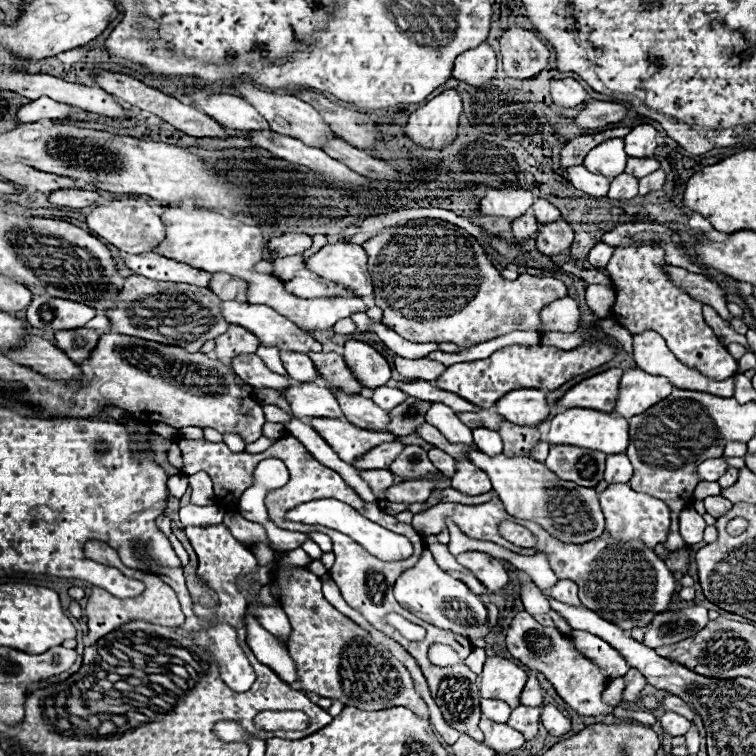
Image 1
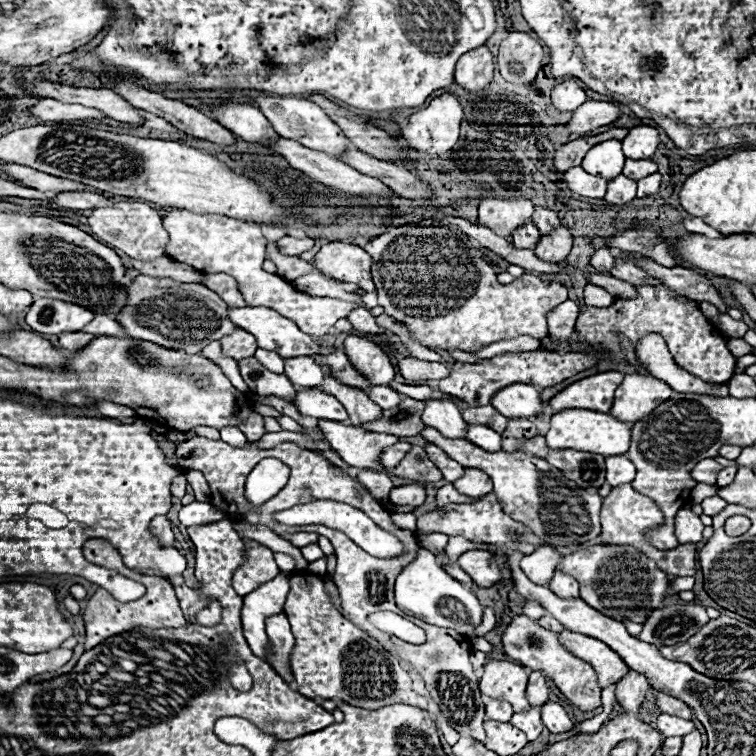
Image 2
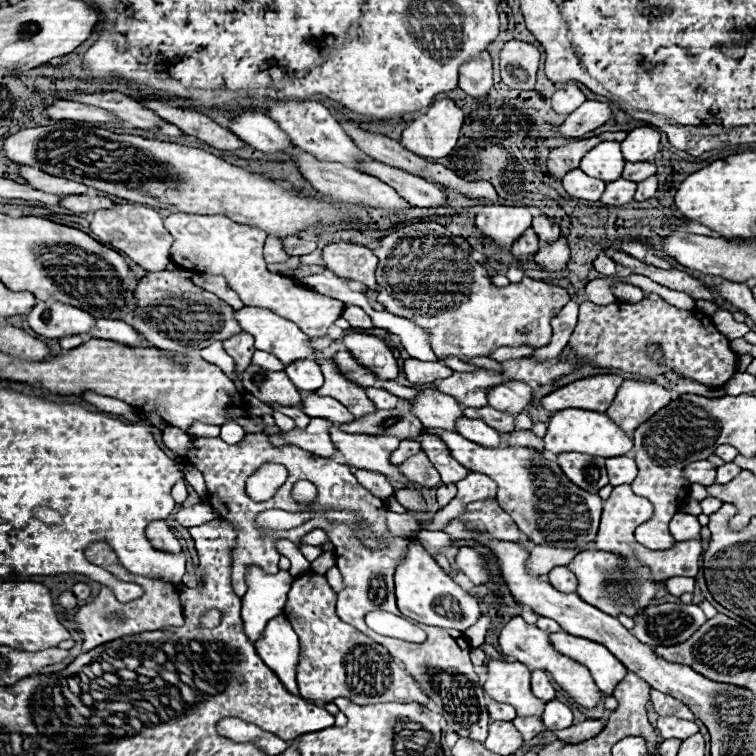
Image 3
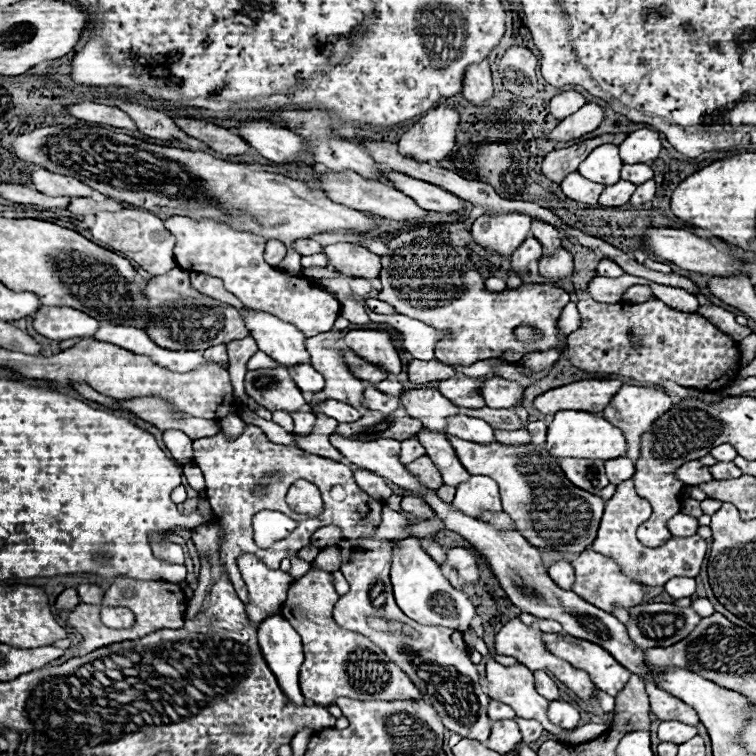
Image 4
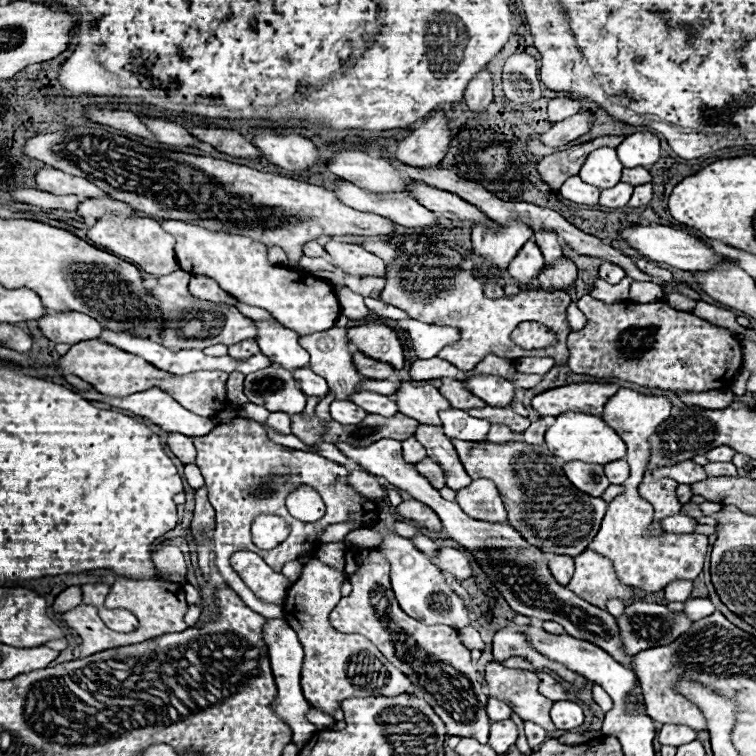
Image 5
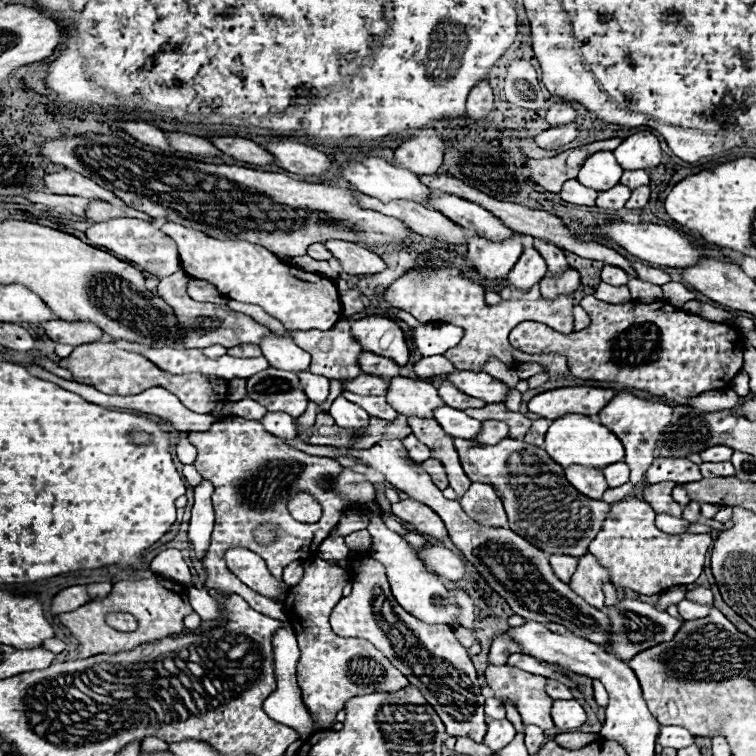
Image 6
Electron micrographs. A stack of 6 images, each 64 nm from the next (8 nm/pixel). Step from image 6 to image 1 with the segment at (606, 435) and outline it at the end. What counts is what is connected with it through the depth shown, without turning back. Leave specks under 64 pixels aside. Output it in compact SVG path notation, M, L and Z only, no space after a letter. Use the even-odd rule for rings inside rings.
M568 408L550 420L548 442L600 450L606 454L618 454L618 452L624 452L628 446L628 422L626 422L626 418L622 418L614 412L608 414L608 412L592 410L592 408Z

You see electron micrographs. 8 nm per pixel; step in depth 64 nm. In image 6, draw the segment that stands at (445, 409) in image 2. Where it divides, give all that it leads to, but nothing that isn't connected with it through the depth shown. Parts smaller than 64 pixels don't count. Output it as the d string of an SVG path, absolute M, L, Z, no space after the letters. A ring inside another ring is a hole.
M400 376L390 380L390 390L386 396L400 414L418 418L434 418L434 408L444 404L438 390L430 382Z

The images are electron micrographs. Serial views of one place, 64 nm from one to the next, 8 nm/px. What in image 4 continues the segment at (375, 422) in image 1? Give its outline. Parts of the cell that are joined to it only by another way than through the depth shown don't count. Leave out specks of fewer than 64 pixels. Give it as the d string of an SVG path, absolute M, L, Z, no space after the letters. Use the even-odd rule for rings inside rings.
M324 332L322 336L314 336L314 338L306 340L308 352L312 356L310 362L326 380L324 392L314 393L312 401L314 403L326 400L326 398L334 398L334 400L354 406L356 410L362 410L364 408L362 406L364 382L350 374L350 370L344 364L342 352L330 348L340 338L342 338L342 334L338 334L338 332Z

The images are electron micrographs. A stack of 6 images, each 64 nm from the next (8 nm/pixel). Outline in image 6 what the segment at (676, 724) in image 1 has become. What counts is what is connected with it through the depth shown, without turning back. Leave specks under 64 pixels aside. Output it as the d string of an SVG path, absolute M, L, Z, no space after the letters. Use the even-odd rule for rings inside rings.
M662 726L660 734L658 734L658 744L662 744L664 748L686 748L686 744L694 742L694 734L690 734L686 728L682 726Z

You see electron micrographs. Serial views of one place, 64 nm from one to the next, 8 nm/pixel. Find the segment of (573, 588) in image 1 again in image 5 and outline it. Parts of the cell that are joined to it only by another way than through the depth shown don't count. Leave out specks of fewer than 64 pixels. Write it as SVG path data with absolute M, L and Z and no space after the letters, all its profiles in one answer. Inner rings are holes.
M558 554L548 562L548 568L550 568L552 576L558 580L558 584L568 586L568 582L572 580L572 574L574 574L574 558Z

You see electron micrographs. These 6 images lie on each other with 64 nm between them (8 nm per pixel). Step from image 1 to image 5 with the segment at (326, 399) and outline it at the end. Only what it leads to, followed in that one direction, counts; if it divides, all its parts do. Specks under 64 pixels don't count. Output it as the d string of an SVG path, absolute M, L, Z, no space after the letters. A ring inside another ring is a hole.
M334 400L330 404L330 416L340 424L360 424L366 412L348 400Z

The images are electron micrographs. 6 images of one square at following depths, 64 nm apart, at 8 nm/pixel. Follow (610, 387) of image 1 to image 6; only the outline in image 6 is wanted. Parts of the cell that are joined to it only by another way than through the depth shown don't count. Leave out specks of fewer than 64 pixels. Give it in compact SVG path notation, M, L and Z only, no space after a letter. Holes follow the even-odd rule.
M570 386L556 388L534 396L528 402L528 410L556 420L562 414L584 414L596 416L616 392L612 388L594 388L594 386Z

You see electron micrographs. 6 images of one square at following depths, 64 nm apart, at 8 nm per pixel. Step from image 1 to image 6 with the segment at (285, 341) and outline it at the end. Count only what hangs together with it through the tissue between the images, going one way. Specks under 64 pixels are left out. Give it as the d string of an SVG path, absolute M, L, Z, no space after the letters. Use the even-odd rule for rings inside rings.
M270 332L262 338L260 348L264 358L270 362L270 366L278 370L300 372L300 370L308 370L310 366L310 354L298 348L290 338L290 334Z

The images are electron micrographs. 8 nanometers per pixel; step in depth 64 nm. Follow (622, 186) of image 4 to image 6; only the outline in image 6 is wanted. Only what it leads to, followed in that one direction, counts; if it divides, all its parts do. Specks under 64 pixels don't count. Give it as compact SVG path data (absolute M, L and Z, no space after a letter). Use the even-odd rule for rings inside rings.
M616 184L614 188L610 190L602 190L598 194L598 200L596 200L596 206L600 208L606 208L606 210L620 210L624 208L624 204L628 202L630 198L630 188L624 186L624 184Z

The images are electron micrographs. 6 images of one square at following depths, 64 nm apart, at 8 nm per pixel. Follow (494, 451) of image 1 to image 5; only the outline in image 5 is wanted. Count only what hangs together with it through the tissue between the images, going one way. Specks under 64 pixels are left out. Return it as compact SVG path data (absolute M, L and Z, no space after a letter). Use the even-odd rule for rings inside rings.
M450 408L440 414L444 432L448 438L458 438L458 440L468 440L468 442L484 442L488 438L490 422L484 418L474 418L468 416L466 410L456 410Z

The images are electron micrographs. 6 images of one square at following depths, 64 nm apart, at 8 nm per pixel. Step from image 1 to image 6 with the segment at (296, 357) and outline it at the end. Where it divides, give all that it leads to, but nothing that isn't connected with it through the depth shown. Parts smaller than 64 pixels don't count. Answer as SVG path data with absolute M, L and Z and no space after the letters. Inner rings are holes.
M296 372L298 378L300 378L300 384L306 392L306 396L316 402L316 404L322 404L328 396L328 380L324 376L316 376L312 372Z

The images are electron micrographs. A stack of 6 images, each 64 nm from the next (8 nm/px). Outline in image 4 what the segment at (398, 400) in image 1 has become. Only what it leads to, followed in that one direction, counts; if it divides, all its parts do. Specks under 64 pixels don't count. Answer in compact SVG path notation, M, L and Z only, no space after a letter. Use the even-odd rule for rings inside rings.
M368 386L364 390L364 406L368 410L378 410L378 412L394 412L398 408L398 398L396 396L388 396L372 386Z

